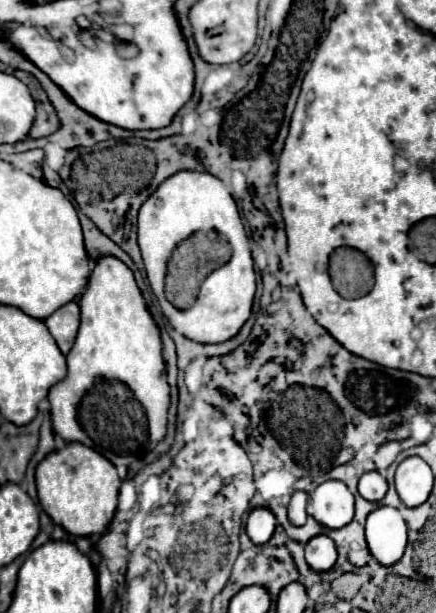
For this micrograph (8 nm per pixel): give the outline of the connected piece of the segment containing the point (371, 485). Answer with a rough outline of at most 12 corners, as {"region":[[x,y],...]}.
{"region":[[377,472],[363,474],[359,494],[379,502],[387,492],[387,482]]}

